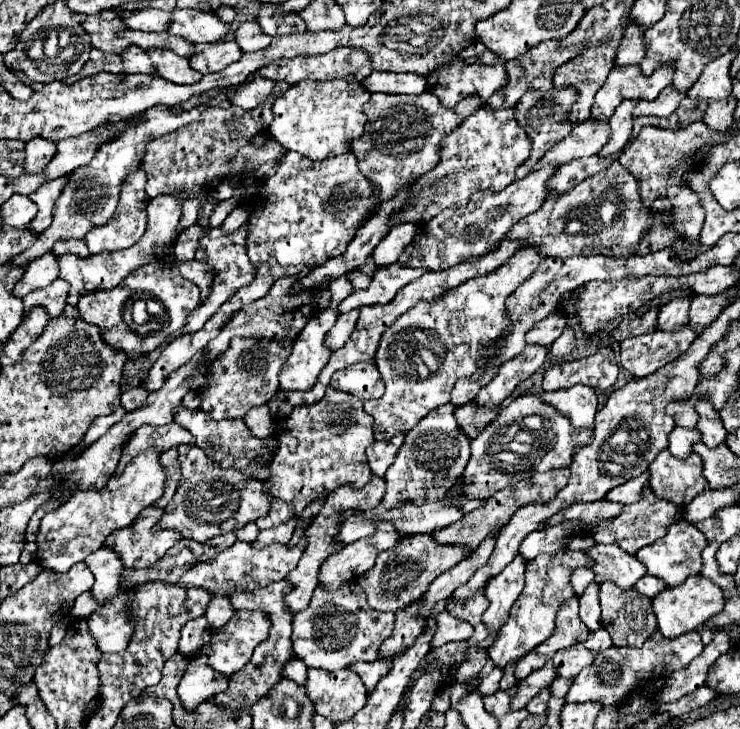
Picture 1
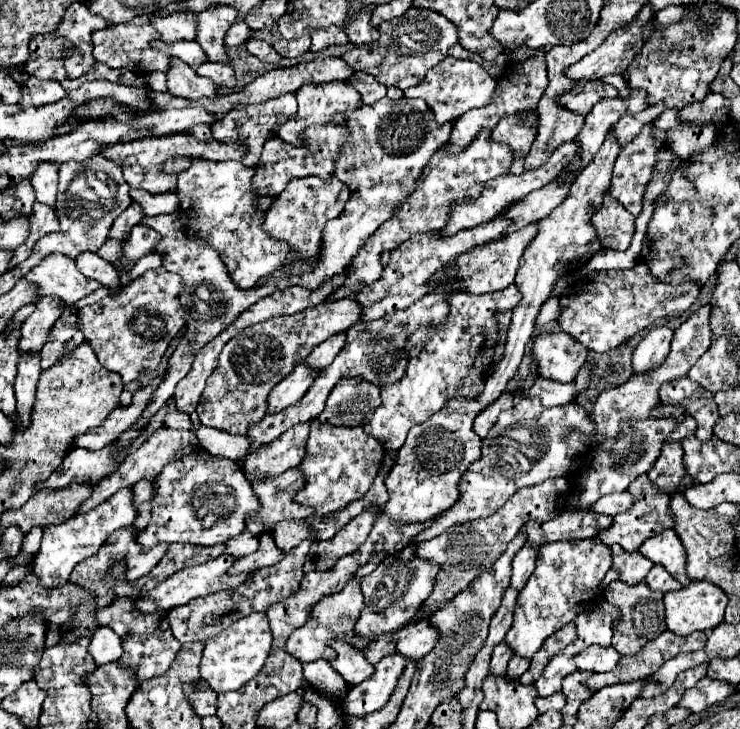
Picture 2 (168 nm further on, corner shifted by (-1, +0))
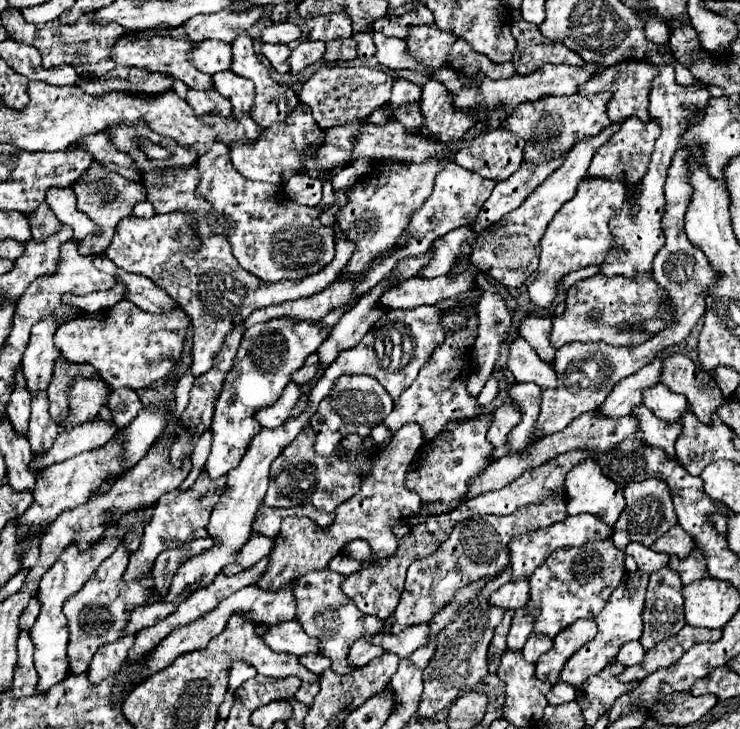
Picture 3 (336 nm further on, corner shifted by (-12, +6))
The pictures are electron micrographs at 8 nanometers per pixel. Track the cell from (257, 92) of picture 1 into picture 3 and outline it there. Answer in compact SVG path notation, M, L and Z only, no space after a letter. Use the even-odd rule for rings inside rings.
M298 105L292 111L292 117L288 117L286 123L276 123L262 131L260 141L256 145L250 145L250 149L244 149L244 145L232 145L230 157L238 173L252 181L266 181L282 187L292 175L302 171L302 159L304 153L312 147L320 147L324 143L324 131L316 131L318 125L312 121L312 115L308 111L308 105Z

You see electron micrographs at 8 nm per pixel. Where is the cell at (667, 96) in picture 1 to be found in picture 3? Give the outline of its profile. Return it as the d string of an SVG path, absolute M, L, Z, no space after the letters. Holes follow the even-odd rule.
M636 119L624 121L620 125L620 129L594 153L586 177L590 177L590 179L610 179L610 181L624 183L626 187L636 185L638 181L642 181L642 177L648 171L650 155L652 155L654 141L656 141L658 135L660 135L660 129L654 121L650 121L650 123L642 123L642 121L636 121Z

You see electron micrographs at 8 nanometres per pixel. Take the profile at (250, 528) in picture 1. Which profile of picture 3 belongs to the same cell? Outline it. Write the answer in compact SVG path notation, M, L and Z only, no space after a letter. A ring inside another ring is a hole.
M250 537L248 543L240 549L240 553L236 555L236 561L226 565L222 569L224 575L236 575L240 571L246 571L250 569L254 563L258 563L260 559L268 557L268 553L272 551L272 545L274 545L274 539L270 537Z

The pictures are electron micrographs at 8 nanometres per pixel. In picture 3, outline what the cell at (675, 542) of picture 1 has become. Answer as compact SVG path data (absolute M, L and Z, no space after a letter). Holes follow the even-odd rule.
M674 525L668 533L664 533L654 545L652 545L654 551L660 551L660 553L668 553L668 555L678 555L678 557L686 557L690 555L690 551L694 549L694 541L692 537L680 527L680 525Z

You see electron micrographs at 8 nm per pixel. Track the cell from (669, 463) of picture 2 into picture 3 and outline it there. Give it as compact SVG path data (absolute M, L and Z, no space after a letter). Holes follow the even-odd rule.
M636 405L632 409L632 415L638 419L638 429L642 431L642 439L646 445L664 449L670 457L674 457L674 443L682 431L680 425L660 421L650 409L644 409L644 405Z

